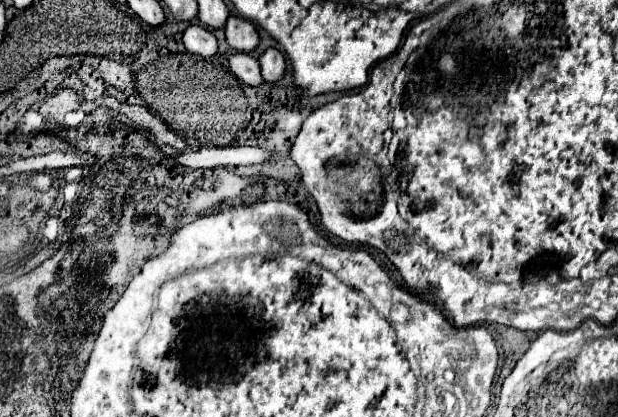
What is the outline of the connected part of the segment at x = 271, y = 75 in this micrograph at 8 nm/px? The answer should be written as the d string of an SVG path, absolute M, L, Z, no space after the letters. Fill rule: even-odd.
M268 49L266 53L260 55L258 61L260 61L260 67L262 67L264 81L278 83L284 77L286 61L284 61L284 55L278 49Z

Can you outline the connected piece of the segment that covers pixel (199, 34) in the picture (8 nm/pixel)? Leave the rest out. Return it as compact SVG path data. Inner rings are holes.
M194 23L188 25L188 29L184 31L182 43L184 43L184 47L190 53L200 55L204 59L210 59L210 57L214 57L218 53L218 41L216 41L216 37L210 31L206 31L204 27L194 25Z

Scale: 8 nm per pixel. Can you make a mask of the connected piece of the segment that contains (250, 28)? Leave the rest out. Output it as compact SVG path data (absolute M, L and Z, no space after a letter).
M230 15L228 17L228 23L224 27L226 31L226 41L228 45L234 49L234 51L240 51L240 53L250 53L258 47L260 43L260 35L254 27L252 21L248 19L242 19L242 17L236 17L236 15Z

